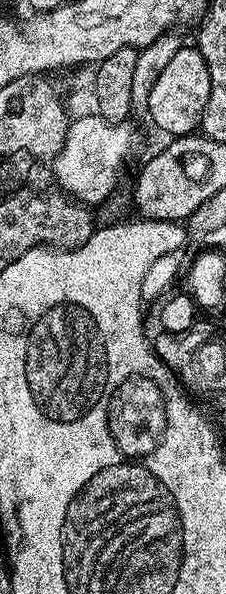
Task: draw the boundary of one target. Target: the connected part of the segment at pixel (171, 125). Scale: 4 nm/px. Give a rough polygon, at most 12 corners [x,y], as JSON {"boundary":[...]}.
{"boundary":[[183,46],[158,75],[146,115],[168,137],[202,125],[209,66]]}

